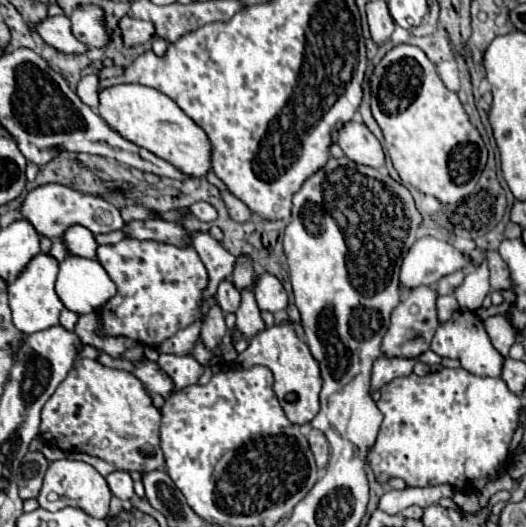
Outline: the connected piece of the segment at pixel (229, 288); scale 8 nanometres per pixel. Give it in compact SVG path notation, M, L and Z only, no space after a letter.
M221 281L217 289L217 303L225 313L235 313L241 303L241 293L231 285L231 281Z

